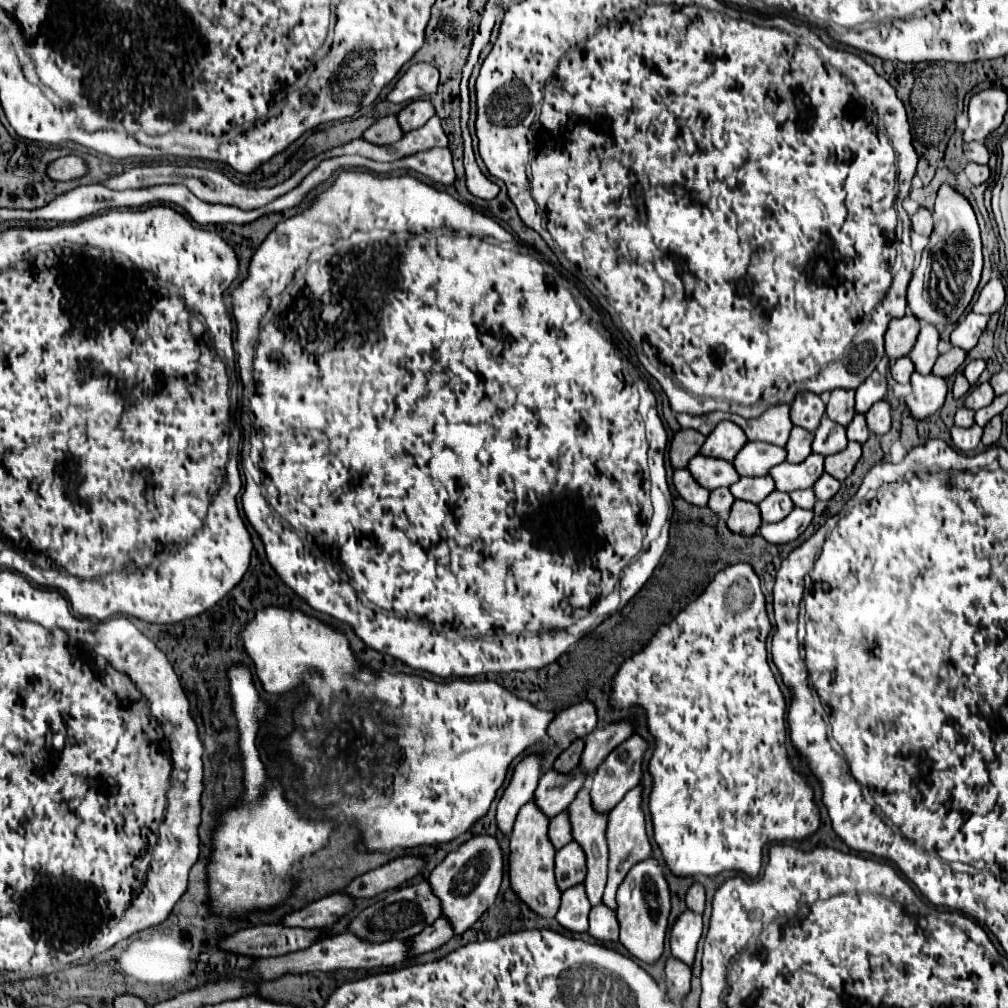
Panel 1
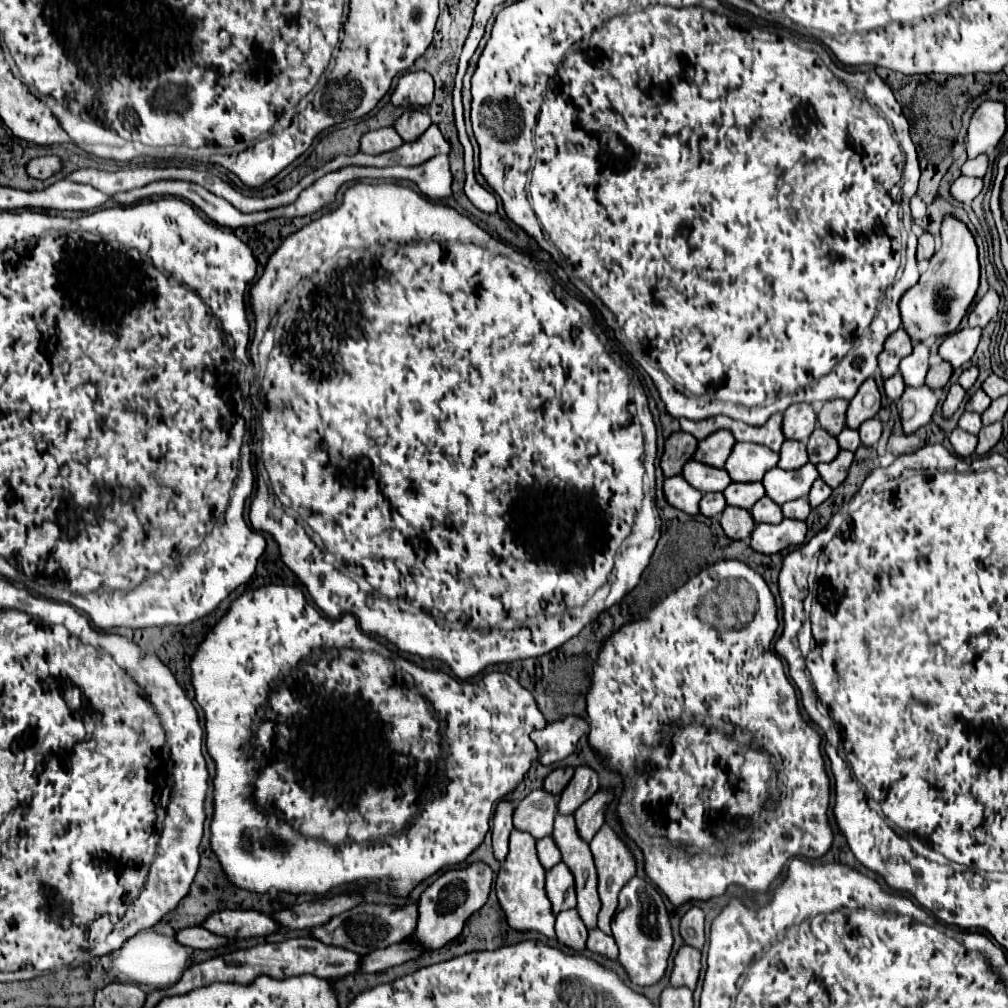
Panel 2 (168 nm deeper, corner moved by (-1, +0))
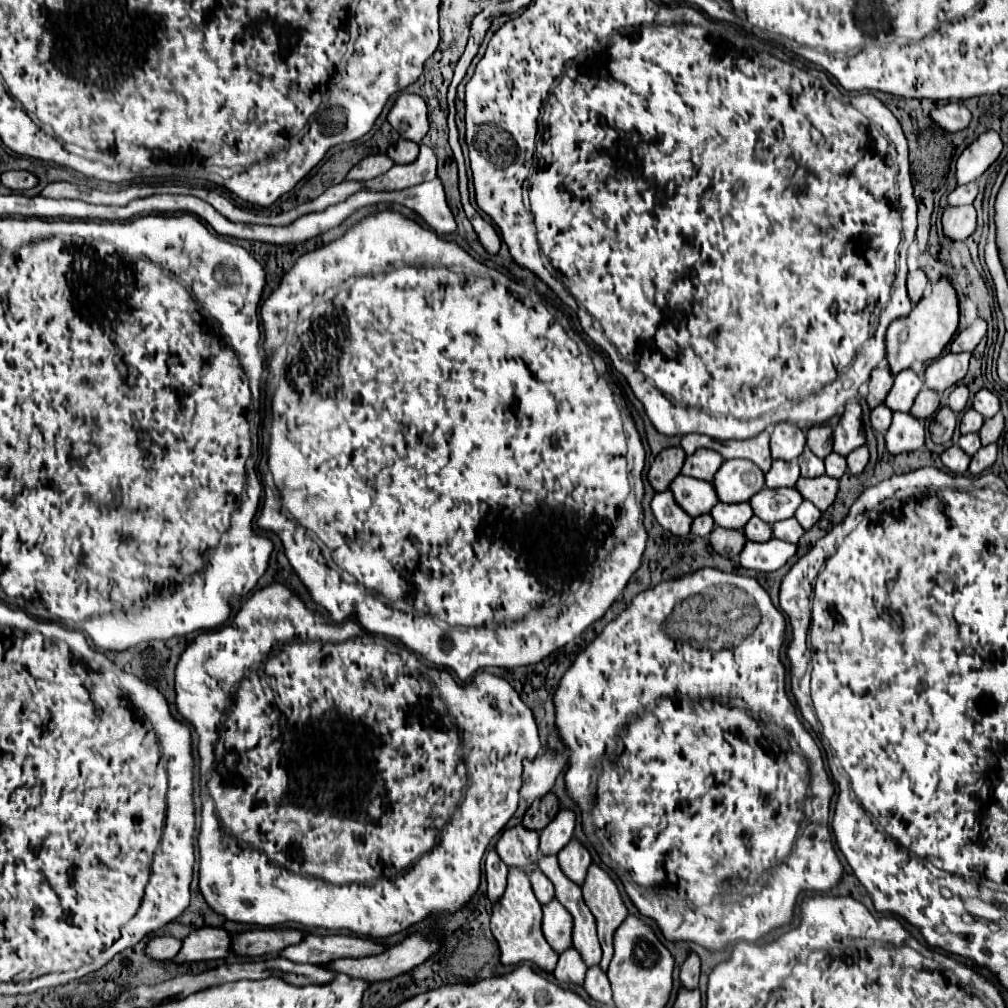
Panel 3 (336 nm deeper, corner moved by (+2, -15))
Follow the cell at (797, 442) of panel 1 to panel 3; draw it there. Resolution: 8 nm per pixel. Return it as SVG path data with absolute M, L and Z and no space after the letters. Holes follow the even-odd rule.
M773 461L771 469L765 473L767 489L795 487L797 479L799 479L799 465L797 465L797 461Z

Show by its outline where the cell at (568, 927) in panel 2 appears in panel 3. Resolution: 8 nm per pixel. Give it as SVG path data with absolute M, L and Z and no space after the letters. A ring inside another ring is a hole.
M573 947L559 955L559 961L557 961L557 967L555 967L555 979L559 983L583 985L585 973L587 973L587 967L583 965L581 955Z

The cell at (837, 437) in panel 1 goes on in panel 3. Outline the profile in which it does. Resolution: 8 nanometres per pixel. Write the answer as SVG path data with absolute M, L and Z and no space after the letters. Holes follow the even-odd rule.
M807 447L803 455L799 455L799 467L801 467L801 477L821 477L825 473L823 461L815 457Z

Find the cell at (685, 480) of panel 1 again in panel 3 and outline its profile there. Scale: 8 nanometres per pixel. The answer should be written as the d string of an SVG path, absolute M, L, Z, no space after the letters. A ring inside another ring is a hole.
M669 489L655 493L655 497L651 501L651 511L653 511L657 523L665 531L671 531L673 535L687 535L691 531L693 519L689 515L685 515L685 511L681 511L681 507L675 503Z

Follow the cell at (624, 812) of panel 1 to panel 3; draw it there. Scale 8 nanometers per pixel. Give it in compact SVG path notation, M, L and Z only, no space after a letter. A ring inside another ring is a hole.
M599 865L589 867L587 879L583 883L583 901L595 917L597 935L603 949L603 959L599 965L603 971L607 971L613 957L613 933L629 913L621 901L613 879Z

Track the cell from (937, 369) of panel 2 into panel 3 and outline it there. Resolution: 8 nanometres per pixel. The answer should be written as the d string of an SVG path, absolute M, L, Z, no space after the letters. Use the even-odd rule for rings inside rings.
M921 389L909 413L915 415L917 419L929 419L937 409L939 409L939 395L931 389Z

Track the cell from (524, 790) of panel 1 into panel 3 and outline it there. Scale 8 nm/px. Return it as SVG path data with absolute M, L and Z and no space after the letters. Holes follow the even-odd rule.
M495 851L487 853L485 859L485 877L487 877L487 897L491 903L497 903L505 891L507 885L507 865L499 859Z

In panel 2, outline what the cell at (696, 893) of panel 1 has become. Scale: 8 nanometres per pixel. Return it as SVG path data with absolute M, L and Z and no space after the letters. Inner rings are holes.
M692 906L680 922L680 934L686 944L702 948L704 944L704 912L700 906Z

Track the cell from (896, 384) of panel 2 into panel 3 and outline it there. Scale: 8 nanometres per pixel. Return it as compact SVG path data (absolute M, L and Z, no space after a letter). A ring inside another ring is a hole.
M879 405L879 407L875 407L873 411L871 411L871 427L873 427L873 431L877 433L877 431L887 431L887 427L891 425L891 411L885 407L885 405Z

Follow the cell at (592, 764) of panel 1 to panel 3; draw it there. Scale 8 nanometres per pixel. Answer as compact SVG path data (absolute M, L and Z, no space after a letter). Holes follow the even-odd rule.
M559 811L557 817L539 833L539 851L543 855L557 855L573 837L575 813Z

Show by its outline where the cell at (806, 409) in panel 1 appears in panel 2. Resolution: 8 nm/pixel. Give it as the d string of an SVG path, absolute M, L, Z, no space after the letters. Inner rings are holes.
M802 402L786 408L782 422L782 430L786 438L806 442L816 426L818 426L818 414L814 412L812 404Z

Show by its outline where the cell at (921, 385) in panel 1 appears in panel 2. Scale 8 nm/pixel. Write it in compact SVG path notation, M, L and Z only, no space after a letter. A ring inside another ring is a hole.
M930 386L906 388L902 398L896 402L904 432L916 432L932 420L932 414L938 406L938 396Z

